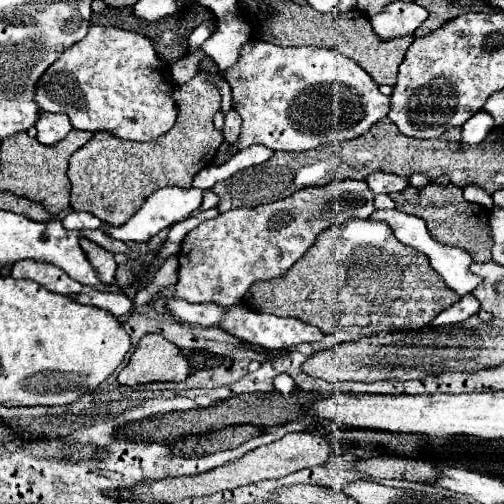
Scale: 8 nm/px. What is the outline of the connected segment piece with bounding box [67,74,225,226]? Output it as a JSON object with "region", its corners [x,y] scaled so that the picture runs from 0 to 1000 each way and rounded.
{"region":[[[387,147],[383,159],[343,179],[343,198],[351,210],[351,238],[343,254],[327,262],[323,270],[296,278],[296,282],[260,282],[260,278],[240,278],[220,262],[192,262],[169,290],[161,290],[141,310],[133,345],[141,357],[141,413],[149,421],[169,417],[169,421],[188,425],[200,440],[212,440],[220,448],[240,448],[280,413],[292,389],[304,385],[312,373],[327,373],[327,369],[375,373],[383,365],[383,349],[407,329],[423,325],[423,313],[435,290],[446,282],[442,262],[423,250],[423,226],[438,210],[435,179],[403,147]]]}

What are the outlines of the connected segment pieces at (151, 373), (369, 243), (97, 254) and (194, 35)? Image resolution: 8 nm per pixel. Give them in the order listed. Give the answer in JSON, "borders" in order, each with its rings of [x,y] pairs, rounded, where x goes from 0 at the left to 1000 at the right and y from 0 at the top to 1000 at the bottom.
{"borders":[[[[288,663],[232,754],[248,766],[272,766],[292,758],[359,758],[371,746],[375,718],[355,690],[319,663]]],[[[688,437],[685,444],[673,444],[673,448],[657,448],[649,456],[641,456],[625,484],[573,532],[573,540],[565,540],[562,548],[554,552],[538,552],[538,556],[514,556],[506,560],[494,579],[482,587],[482,607],[494,611],[494,615],[506,615],[506,619],[530,619],[530,623],[546,623],[546,627],[577,627],[577,631],[589,631],[597,639],[609,639],[609,643],[621,643],[629,647],[641,663],[657,663],[657,659],[669,659],[669,655],[685,655],[685,659],[696,659],[696,663],[708,663],[708,667],[736,667],[736,663],[752,663],[752,659],[784,659],[784,655],[831,655],[831,651],[843,651],[847,643],[859,639],[859,631],[879,619],[879,611],[887,611],[891,603],[903,603],[915,587],[907,579],[899,579],[883,560],[879,552],[851,528],[851,516],[847,508],[835,508],[835,500],[827,500],[823,492],[812,492],[804,484],[796,484],[784,468],[780,468],[780,456],[764,444],[764,440],[748,440],[748,437]]],[[[161,472],[161,496],[169,500],[173,516],[181,520],[181,528],[188,532],[196,556],[204,563],[224,563],[228,560],[228,536],[232,536],[232,524],[224,516],[224,504],[212,500],[208,492],[185,484],[181,476],[173,472]]],[[[399,48],[399,52],[391,52],[391,56],[379,63],[379,71],[375,71],[375,91],[371,91],[371,99],[391,99],[391,95],[399,95],[399,87],[403,87],[415,71],[419,71],[419,48]]]]}

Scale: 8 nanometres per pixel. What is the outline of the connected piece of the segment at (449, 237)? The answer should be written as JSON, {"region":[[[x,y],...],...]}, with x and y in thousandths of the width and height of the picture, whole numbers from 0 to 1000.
{"region":[[[855,361],[839,373],[812,369],[796,381],[772,385],[772,389],[784,397],[784,405],[796,421],[823,425],[823,429],[839,433],[847,440],[847,452],[867,468],[867,476],[875,476],[891,488],[927,492],[927,500],[938,508],[942,520],[970,520],[974,516],[978,468],[974,468],[974,448],[970,448],[970,417],[950,405],[923,401],[915,373],[907,373],[899,365],[875,369],[867,361]]]}

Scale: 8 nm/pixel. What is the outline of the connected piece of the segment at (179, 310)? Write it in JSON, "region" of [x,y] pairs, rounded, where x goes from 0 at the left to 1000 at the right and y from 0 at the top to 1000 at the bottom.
{"region":[[[343,567],[339,571],[323,571],[315,579],[315,587],[331,587],[331,615],[355,631],[359,639],[375,639],[375,643],[399,643],[399,647],[431,647],[438,635],[438,623],[446,619],[438,607],[415,599],[415,603],[379,603],[367,595],[343,595]]]}

